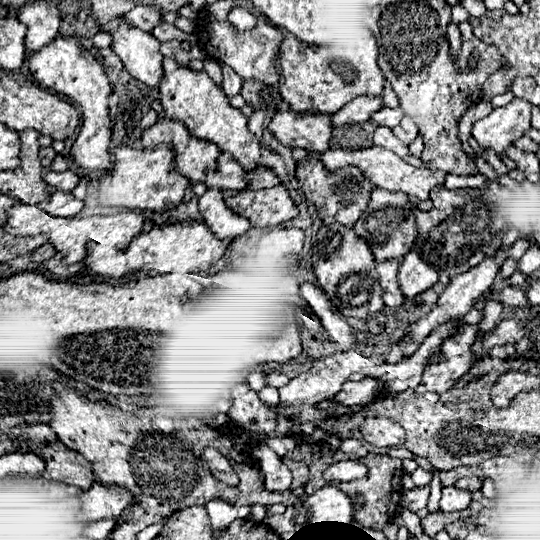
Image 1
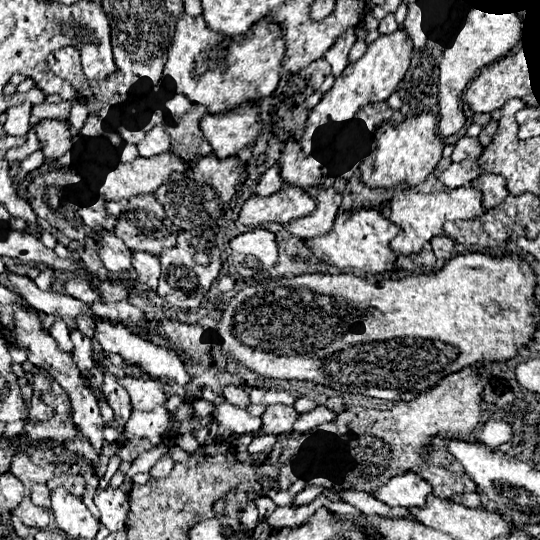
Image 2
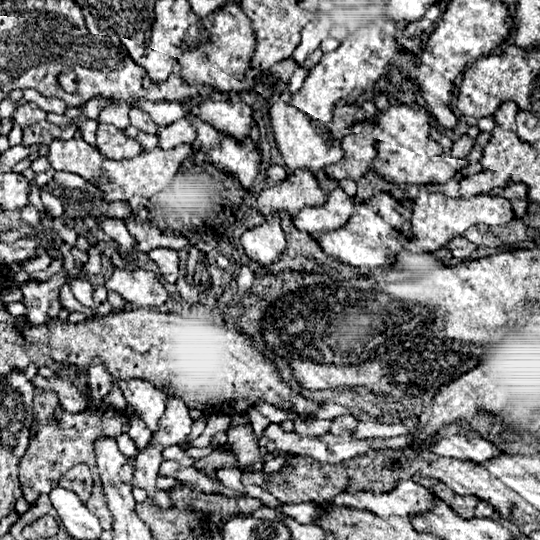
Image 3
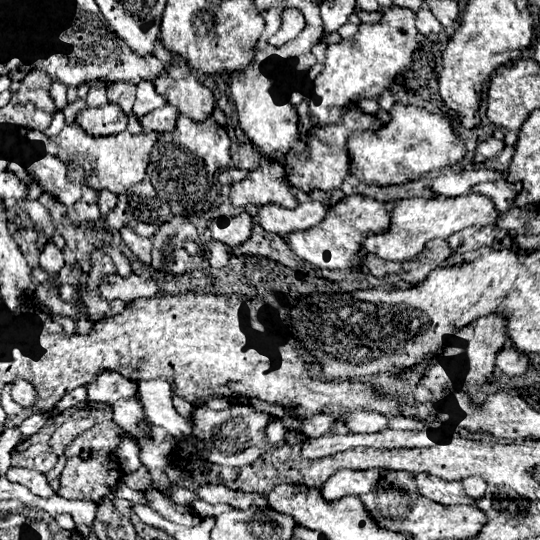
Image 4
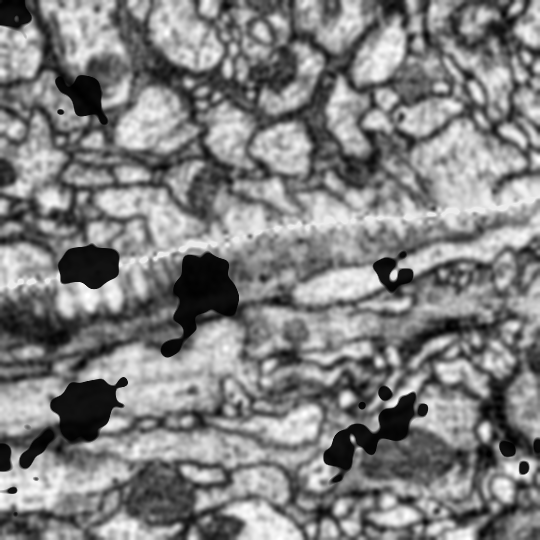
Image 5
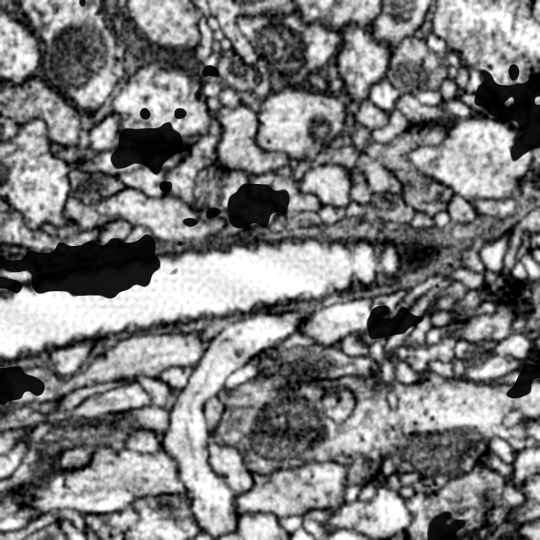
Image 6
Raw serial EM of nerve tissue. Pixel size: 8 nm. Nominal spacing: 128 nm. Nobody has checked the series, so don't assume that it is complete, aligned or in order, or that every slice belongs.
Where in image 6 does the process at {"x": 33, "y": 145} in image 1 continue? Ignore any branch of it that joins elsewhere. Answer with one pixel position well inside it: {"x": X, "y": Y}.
{"x": 23, "y": 172}

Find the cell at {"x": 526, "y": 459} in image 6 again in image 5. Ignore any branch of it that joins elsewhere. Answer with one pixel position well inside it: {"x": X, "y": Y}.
{"x": 503, "y": 489}

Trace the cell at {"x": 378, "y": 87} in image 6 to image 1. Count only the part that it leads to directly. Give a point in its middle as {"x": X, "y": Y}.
{"x": 388, "y": 117}

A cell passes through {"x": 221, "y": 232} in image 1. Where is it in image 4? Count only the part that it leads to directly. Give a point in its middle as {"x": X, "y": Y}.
{"x": 275, "y": 219}

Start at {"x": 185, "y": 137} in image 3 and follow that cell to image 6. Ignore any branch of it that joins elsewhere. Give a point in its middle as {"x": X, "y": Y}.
{"x": 370, "y": 118}

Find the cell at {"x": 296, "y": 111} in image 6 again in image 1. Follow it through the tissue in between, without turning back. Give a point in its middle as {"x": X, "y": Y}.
{"x": 267, "y": 208}

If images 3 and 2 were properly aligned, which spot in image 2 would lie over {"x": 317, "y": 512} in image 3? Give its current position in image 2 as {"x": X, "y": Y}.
{"x": 294, "y": 499}

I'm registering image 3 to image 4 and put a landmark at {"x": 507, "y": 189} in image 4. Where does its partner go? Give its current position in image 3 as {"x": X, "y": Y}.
{"x": 507, "y": 191}

